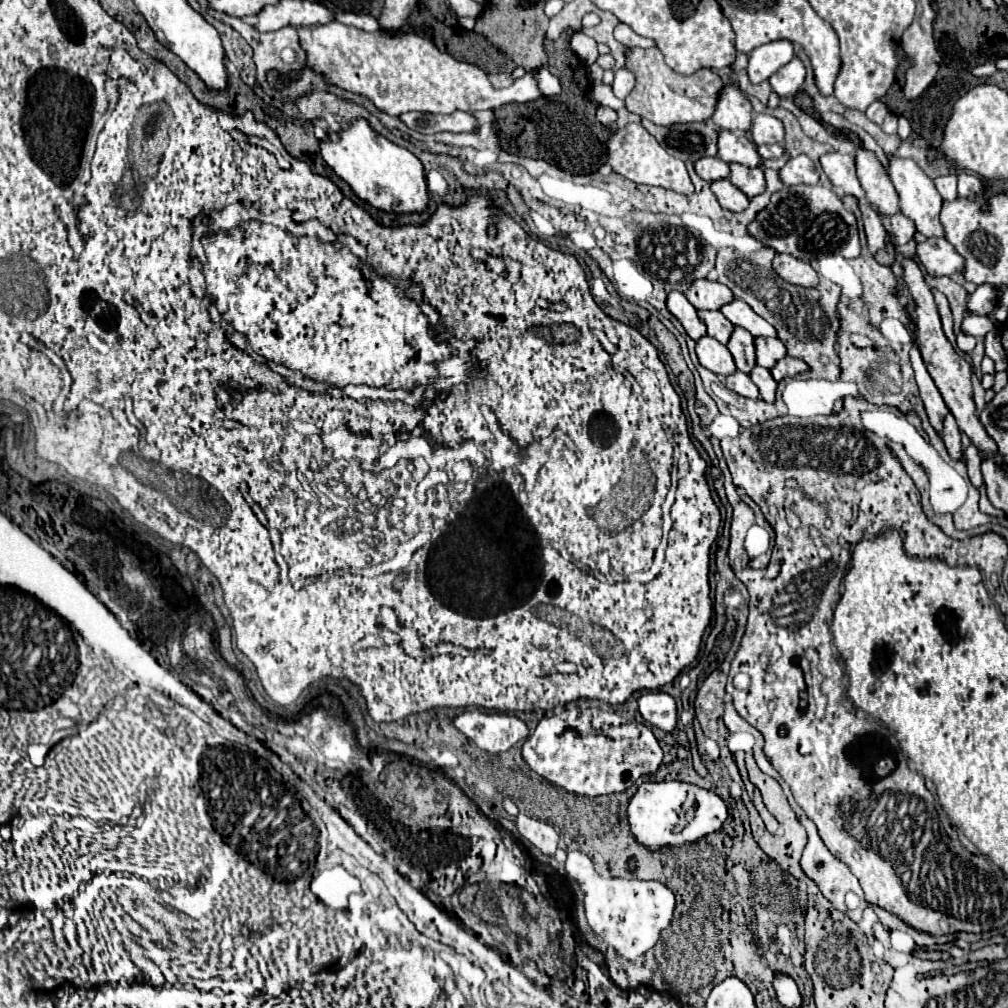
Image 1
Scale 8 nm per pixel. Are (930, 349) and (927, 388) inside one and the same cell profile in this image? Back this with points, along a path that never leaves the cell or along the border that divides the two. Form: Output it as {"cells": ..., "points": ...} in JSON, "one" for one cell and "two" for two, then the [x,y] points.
{"cells":"two","points":[[915,343],[921,352],[921,357],[931,377],[935,380],[935,385],[939,388],[947,407],[949,407],[950,414]]}

